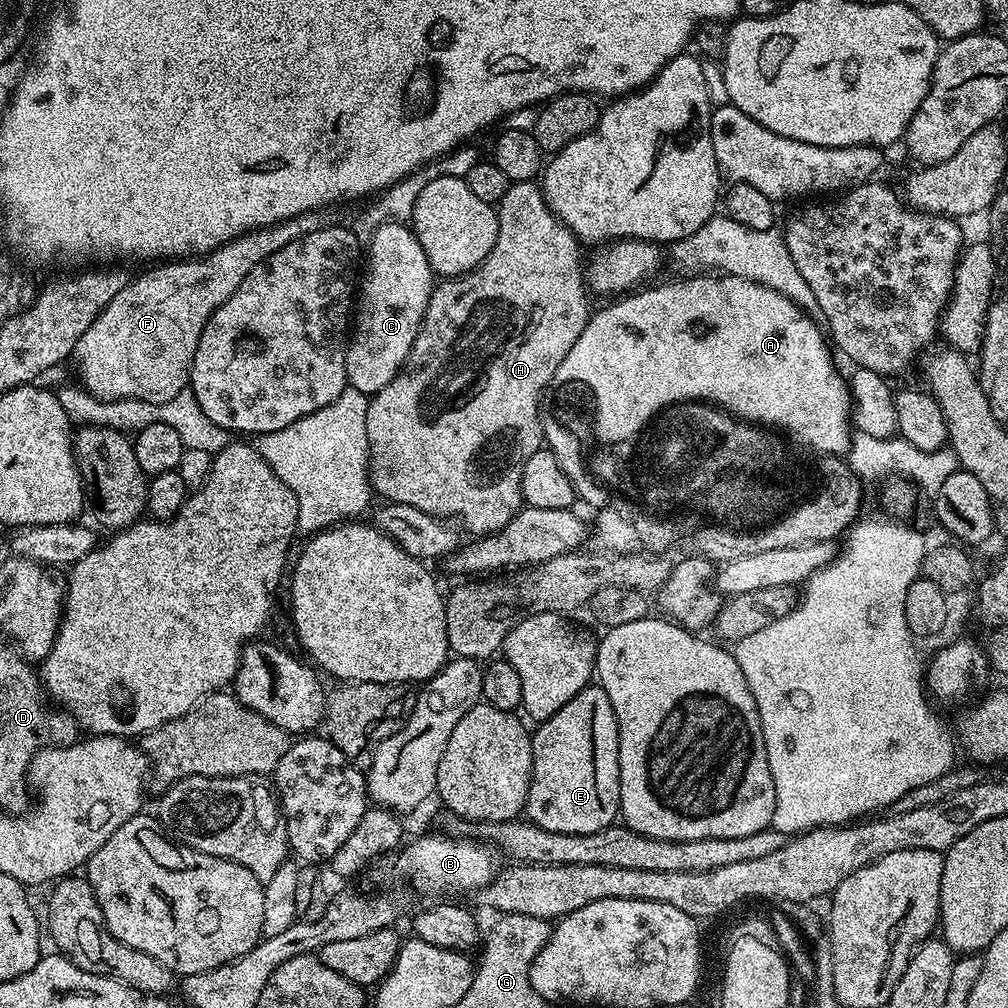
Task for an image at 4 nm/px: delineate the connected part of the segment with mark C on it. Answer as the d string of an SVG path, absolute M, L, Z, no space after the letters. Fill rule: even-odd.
M389 223L375 231L366 254L354 331L347 341L344 357L349 387L373 396L398 375L408 360L429 304L434 273L421 242L405 223Z

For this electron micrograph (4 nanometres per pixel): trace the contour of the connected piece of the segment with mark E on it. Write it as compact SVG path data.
M589 686L582 689L578 695L570 698L570 702L566 702L566 706L562 706L562 710L558 710L558 714L554 714L549 720L539 721L537 728L540 729L531 733L532 781L530 782L526 805L527 819L531 820L533 824L542 826L542 830L550 830L554 834L594 834L603 828L613 827L620 815L620 763L618 762L620 731L614 714L614 706L610 706L610 698L606 694L606 690L599 686Z

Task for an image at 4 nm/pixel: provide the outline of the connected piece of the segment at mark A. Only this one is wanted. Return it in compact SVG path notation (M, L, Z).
M692 274L687 278L680 278L684 280L676 280L673 284L660 284L657 288L648 288L645 287L643 290L633 291L631 294L625 295L623 298L617 299L615 302L609 303L612 304L609 308L604 308L601 312L593 311L588 317L588 325L582 330L582 334L578 338L578 342L574 342L574 346L570 350L570 354L566 354L566 358L562 362L562 366L558 366L556 371L556 380L585 380L586 382L594 382L595 384L600 385L600 393L602 394L602 414L610 418L610 423L612 425L612 433L614 438L622 438L626 442L631 441L631 436L636 436L639 432L643 433L646 428L646 417L648 412L653 412L655 408L659 407L659 402L664 400L665 397L670 397L675 404L687 400L690 396L713 396L719 400L728 400L728 411L732 412L733 415L740 418L745 418L746 416L756 416L756 420L760 425L776 425L778 427L785 427L787 429L792 429L792 432L800 432L800 437L803 440L811 440L811 445L817 445L820 451L830 452L833 454L844 454L851 449L852 446L852 437L854 435L853 425L850 423L850 417L854 412L854 405L852 402L852 393L850 391L849 385L846 383L845 377L844 380L840 377L840 372L836 369L836 364L832 361L832 352L833 349L830 347L829 341L826 339L825 333L824 336L820 333L821 325L811 320L809 313L805 309L800 308L794 303L790 298L783 296L781 292L776 292L773 288L767 288L761 284L755 284L749 280L744 280L740 276L729 276L727 274Z

